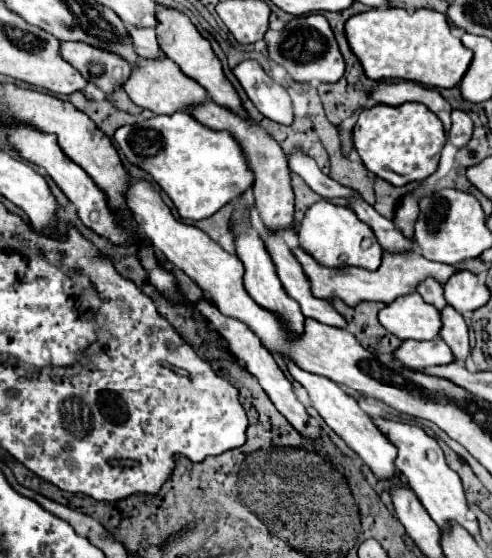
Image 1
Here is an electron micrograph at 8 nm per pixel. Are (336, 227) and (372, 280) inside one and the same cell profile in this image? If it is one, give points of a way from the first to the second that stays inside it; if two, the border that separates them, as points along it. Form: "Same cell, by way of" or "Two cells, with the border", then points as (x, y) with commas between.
Two cells, with the border (300, 247), (310, 253), (320, 265), (331, 268), (361, 267), (370, 271), (380, 268), (383, 252)

